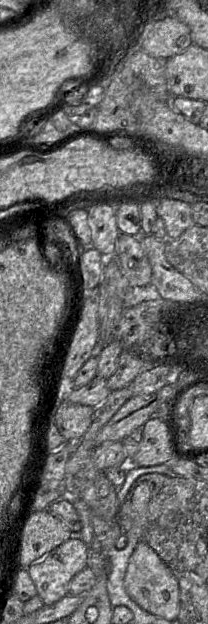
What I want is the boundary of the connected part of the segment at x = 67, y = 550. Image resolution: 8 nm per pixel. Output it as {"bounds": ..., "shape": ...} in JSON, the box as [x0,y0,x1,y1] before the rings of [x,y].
{"bounds":[27,536,88,606],"shape":[[[72,536],[27,568],[44,606],[69,593],[73,577],[87,567],[88,548],[78,536]]]}

